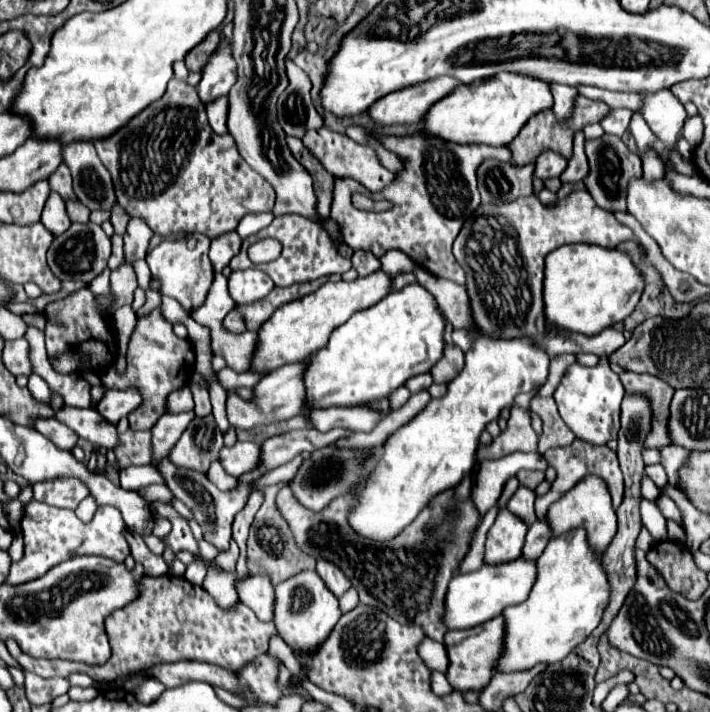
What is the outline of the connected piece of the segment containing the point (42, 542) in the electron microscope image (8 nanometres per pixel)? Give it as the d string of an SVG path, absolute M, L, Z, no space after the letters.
M31 501L25 507L25 515L21 519L23 539L25 539L25 555L21 561L11 565L11 573L7 577L7 585L21 585L33 579L43 577L51 567L75 557L75 555L103 555L115 561L125 561L129 555L129 545L123 537L125 523L119 515L119 509L103 505L99 507L89 523L79 521L79 517L69 509L59 509L51 505L43 505L39 501Z

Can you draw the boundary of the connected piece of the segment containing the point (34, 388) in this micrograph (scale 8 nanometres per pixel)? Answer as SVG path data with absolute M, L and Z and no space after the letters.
M31 375L31 377L29 377L27 389L33 393L35 401L41 401L41 403L45 403L45 405L51 405L51 389L47 387L47 383L45 383L39 375Z

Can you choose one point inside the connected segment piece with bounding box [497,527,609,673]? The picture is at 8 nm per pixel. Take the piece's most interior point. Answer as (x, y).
(566, 603)

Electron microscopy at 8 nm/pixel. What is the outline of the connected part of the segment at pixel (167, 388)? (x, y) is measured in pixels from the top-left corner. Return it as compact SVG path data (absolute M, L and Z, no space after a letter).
M153 309L151 313L139 317L137 321L137 329L131 337L127 351L127 369L119 373L115 365L111 365L111 369L103 369L101 381L105 387L115 387L115 389L137 387L141 391L143 403L131 413L129 423L133 431L143 431L143 429L151 429L159 421L159 417L167 413L165 401L157 401L157 399L167 399L171 391L185 387L194 364L195 353L188 338L177 337L173 333L173 325L161 315L161 309Z

